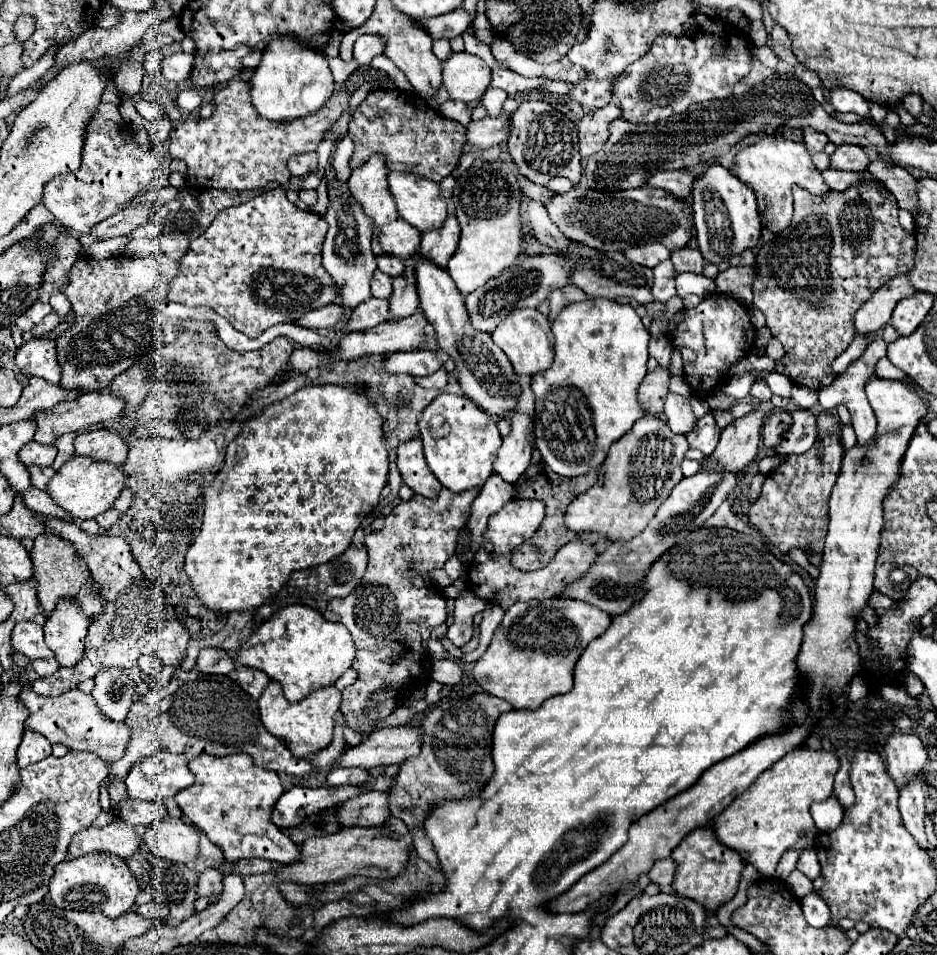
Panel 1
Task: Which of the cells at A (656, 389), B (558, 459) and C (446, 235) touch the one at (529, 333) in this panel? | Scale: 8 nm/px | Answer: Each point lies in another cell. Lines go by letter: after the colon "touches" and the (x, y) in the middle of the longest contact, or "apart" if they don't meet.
A: apart
B: touches (553, 348)
C: apart

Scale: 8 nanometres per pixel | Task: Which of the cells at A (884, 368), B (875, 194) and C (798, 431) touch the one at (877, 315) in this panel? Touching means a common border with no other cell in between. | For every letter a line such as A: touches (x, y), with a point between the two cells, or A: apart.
A: apart
B: touches (872, 294)
C: apart

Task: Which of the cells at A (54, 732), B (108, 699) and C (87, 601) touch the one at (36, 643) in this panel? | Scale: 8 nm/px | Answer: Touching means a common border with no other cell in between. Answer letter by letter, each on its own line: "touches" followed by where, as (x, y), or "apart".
A: apart
B: apart
C: apart

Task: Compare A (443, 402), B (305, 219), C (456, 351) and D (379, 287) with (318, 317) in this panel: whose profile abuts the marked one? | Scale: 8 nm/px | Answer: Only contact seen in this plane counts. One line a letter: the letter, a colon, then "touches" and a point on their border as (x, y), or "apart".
A: apart
B: touches (315, 309)
C: apart
D: apart

